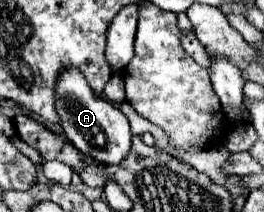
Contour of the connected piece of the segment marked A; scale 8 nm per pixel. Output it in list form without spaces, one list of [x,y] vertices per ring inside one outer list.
[[[62,68],[58,78],[60,80],[54,88],[56,112],[58,112],[58,118],[62,120],[62,130],[66,138],[80,152],[86,152],[88,156],[92,156],[94,160],[100,160],[102,164],[120,164],[128,156],[130,144],[132,144],[128,118],[110,100],[96,96],[94,90],[88,86],[86,78],[82,78],[82,72],[78,72],[78,68]]]

